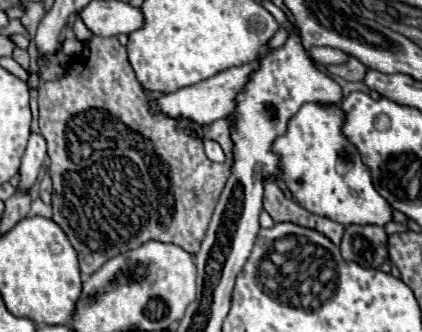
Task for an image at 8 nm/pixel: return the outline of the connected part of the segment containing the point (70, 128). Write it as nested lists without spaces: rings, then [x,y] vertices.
[[[92,36],[68,70],[62,80],[42,82],[38,88],[38,106],[40,132],[48,142],[48,156],[52,160],[48,168],[54,184],[52,220],[64,230],[78,252],[80,272],[88,276],[106,260],[138,248],[146,240],[172,242],[196,254],[202,232],[206,232],[214,206],[228,180],[230,164],[210,162],[200,138],[192,138],[178,130],[172,118],[150,114],[150,100],[134,76],[126,48],[114,36]]]

